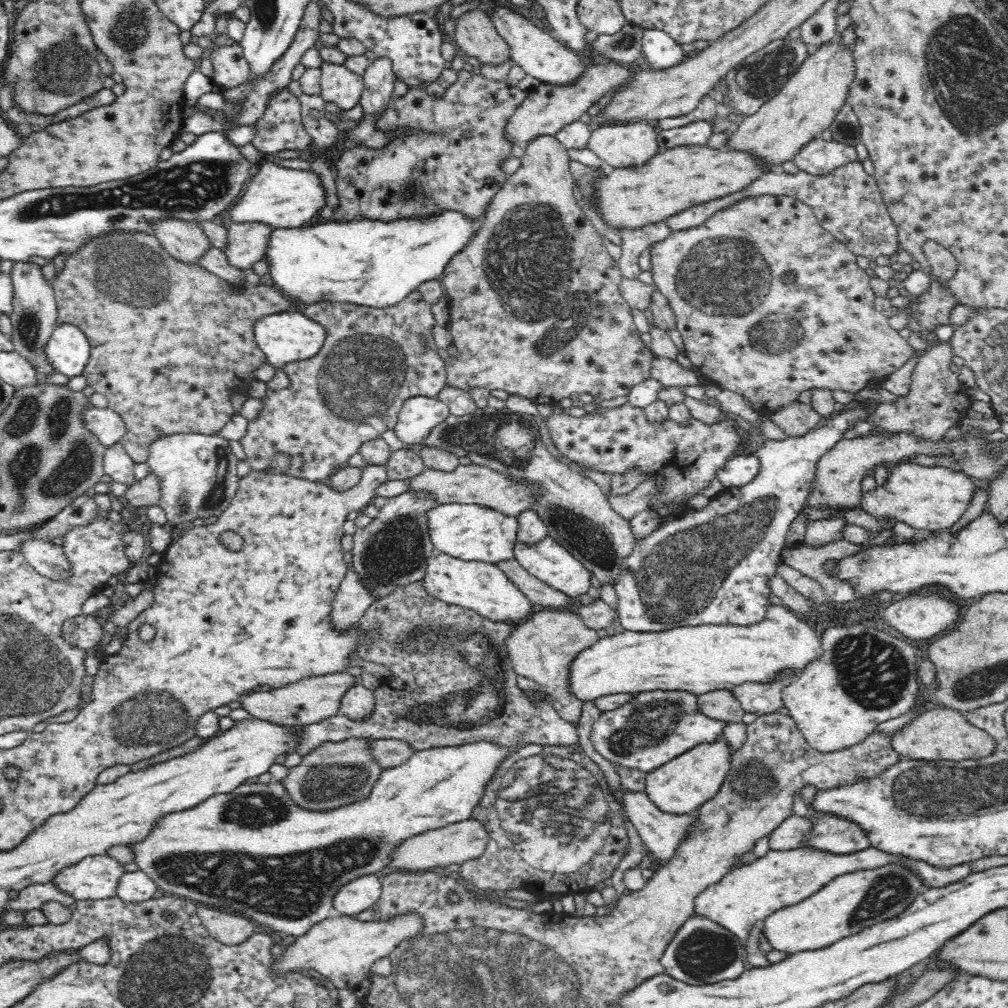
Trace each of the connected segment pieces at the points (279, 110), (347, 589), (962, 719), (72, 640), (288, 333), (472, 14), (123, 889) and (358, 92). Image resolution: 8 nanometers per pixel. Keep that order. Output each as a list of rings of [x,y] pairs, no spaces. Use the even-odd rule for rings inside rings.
[[[282,89],[268,102],[268,110],[262,120],[256,123],[258,134],[252,144],[266,154],[281,150],[304,150],[311,143],[311,137],[303,126],[299,98]]]
[[[345,552],[344,560],[348,566],[346,576],[332,602],[332,622],[338,630],[357,624],[366,614],[366,610],[380,600],[380,596],[374,595],[374,591],[364,585],[362,577],[354,573],[352,554]]]
[[[939,706],[925,711],[912,724],[895,732],[891,744],[898,754],[915,762],[978,760],[990,756],[996,748],[994,738],[970,724],[963,712]]]
[[[99,614],[81,615],[66,620],[62,627],[62,637],[70,645],[82,648],[84,651],[96,648],[103,639],[103,617]]]
[[[298,311],[270,313],[254,323],[258,346],[274,366],[285,366],[297,360],[306,360],[320,352],[327,337],[327,330],[315,320]]]
[[[477,9],[465,13],[455,21],[454,38],[459,53],[473,56],[482,64],[490,66],[511,60],[509,44],[499,35],[489,14]]]
[[[126,871],[119,880],[117,896],[126,902],[140,904],[156,896],[157,884],[145,872]]]
[[[321,64],[321,97],[325,103],[334,103],[342,111],[360,104],[364,92],[363,76],[352,73],[344,65]]]

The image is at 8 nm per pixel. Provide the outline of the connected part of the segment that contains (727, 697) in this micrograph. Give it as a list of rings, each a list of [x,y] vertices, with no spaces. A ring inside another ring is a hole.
[[[717,690],[697,695],[698,707],[704,715],[724,723],[740,723],[744,710],[733,696],[732,690]]]

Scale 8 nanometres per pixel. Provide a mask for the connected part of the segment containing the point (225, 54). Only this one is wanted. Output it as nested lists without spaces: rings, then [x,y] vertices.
[[[238,42],[232,46],[214,47],[207,53],[214,67],[211,80],[219,87],[235,89],[248,78],[248,61],[244,59],[242,47]]]

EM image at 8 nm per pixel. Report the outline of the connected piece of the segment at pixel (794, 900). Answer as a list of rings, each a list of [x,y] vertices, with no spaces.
[[[873,847],[856,852],[856,854],[848,854],[848,856],[819,852],[818,850],[803,850],[803,848],[786,852],[772,850],[760,860],[753,859],[739,866],[734,866],[726,876],[722,877],[722,880],[707,886],[706,890],[697,894],[694,899],[692,917],[710,919],[745,942],[754,924],[761,923],[767,916],[774,914],[780,908],[798,904],[801,900],[812,896],[836,877],[886,865],[902,865],[908,871],[918,875],[918,879],[922,881],[922,890],[942,888],[963,881],[974,873],[971,863],[968,862],[956,864],[950,868],[942,868],[924,860],[892,855]]]

